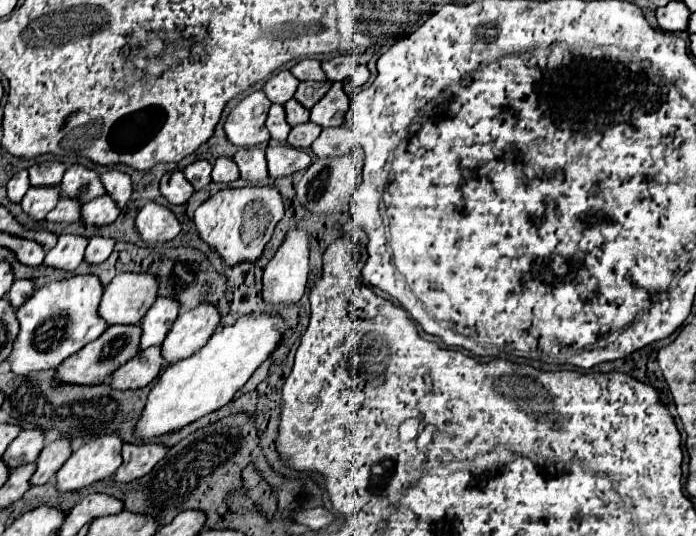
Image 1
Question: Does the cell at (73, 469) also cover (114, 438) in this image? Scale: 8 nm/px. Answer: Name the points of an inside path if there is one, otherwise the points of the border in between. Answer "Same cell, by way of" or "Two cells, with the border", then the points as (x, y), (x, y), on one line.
Same cell, by way of (94, 460)

